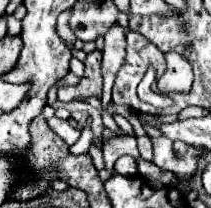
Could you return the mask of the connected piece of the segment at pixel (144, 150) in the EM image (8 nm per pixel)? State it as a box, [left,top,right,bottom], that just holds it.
[137,135,153,161]

